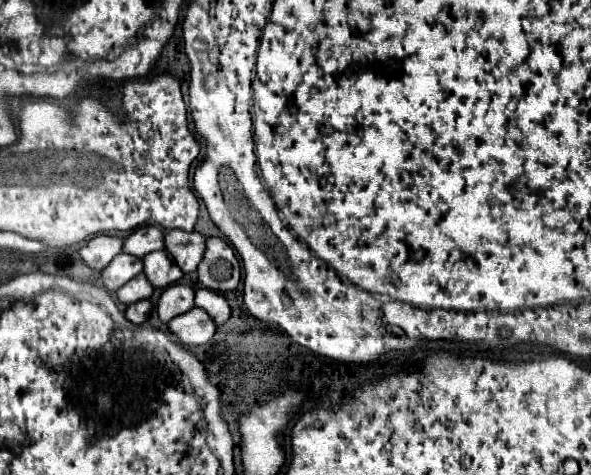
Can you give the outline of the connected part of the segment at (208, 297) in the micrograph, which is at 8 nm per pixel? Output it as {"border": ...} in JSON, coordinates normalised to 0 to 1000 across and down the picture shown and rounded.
{"border":[[[337,606],[330,615],[330,644],[343,648],[364,674],[367,686],[381,682],[387,674],[387,665],[391,665],[391,648],[387,648],[384,632],[377,627],[377,619],[357,615],[350,606]]]}

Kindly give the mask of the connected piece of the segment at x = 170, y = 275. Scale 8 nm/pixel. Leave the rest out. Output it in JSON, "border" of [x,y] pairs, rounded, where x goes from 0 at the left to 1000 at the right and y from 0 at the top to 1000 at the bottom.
{"border":[[[276,526],[255,531],[242,543],[242,577],[259,598],[259,606],[283,606],[303,594],[303,585],[310,581],[303,564],[296,564],[289,539],[283,539],[283,531]]]}

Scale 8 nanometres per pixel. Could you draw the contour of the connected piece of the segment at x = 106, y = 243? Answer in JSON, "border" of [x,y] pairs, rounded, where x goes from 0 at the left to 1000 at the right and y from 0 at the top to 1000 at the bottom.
{"border":[[[161,497],[134,526],[134,539],[140,556],[151,560],[154,568],[174,568],[195,543],[195,535],[201,535],[201,522],[208,522],[205,501]]]}

